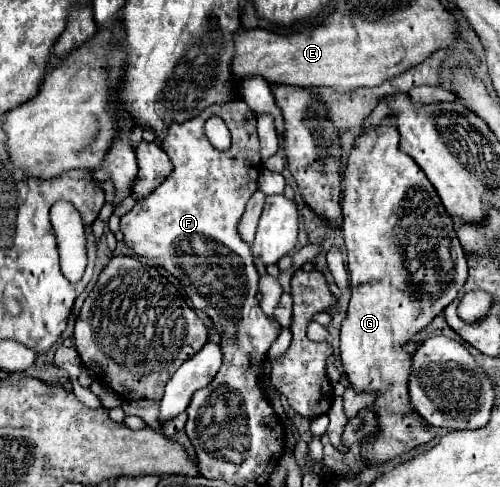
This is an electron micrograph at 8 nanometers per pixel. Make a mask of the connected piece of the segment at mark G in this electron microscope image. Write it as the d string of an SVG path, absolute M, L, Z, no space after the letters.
M384 118L374 130L364 130L354 142L348 166L344 172L342 196L342 232L348 250L348 272L352 298L348 316L340 332L340 360L350 384L356 390L376 390L380 396L374 402L380 432L376 440L362 444L362 456L368 464L382 464L402 452L408 452L434 438L430 426L412 410L408 400L408 374L410 354L402 352L402 344L410 342L416 332L426 328L460 292L468 278L466 254L456 238L454 218L442 206L434 186L428 182L420 166L398 148L398 130L394 118Z

